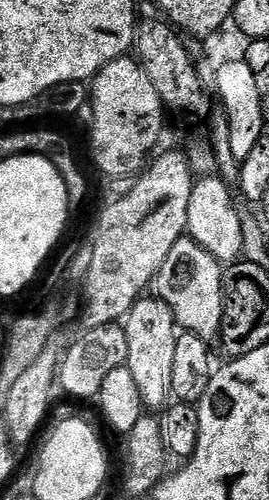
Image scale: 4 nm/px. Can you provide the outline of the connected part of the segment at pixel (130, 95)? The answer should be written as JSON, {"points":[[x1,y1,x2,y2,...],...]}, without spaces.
{"points":[[130,55,118,57,103,67,92,79,88,90,88,109,94,112,94,122,90,125,90,149,94,152,95,167,106,177,133,178,147,164,164,126,164,106,160,95,142,70,141,61]]}

